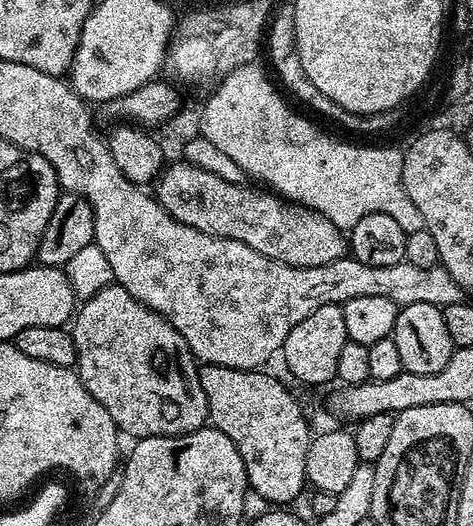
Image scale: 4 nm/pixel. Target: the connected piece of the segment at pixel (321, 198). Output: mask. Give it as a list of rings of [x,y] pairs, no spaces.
[[[258,63],[245,65],[217,82],[213,90],[215,93],[207,99],[206,107],[201,110],[201,136],[207,137],[220,147],[229,159],[243,169],[247,178],[255,177],[258,180],[255,182],[269,187],[285,200],[295,205],[305,205],[307,209],[313,209],[314,212],[324,215],[340,230],[350,230],[356,223],[360,223],[360,219],[364,219],[364,215],[373,213],[392,215],[392,219],[396,219],[396,223],[400,223],[400,227],[404,227],[407,234],[423,229],[420,211],[416,211],[416,203],[412,203],[412,199],[408,199],[408,191],[404,191],[403,150],[349,145],[346,141],[337,141],[336,138],[321,133],[308,118],[293,113],[286,106],[287,98],[276,88],[267,70],[265,68],[262,70],[260,66]]]

